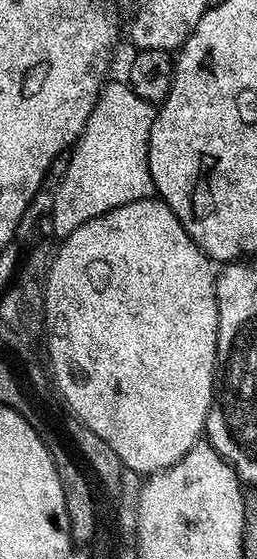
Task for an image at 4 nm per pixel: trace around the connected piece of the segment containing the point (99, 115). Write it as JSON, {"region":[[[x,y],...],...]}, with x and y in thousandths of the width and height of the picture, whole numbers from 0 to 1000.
{"region":[[[420,145],[385,163],[370,191],[261,283],[265,299],[222,326],[230,335],[198,369],[198,404],[218,428],[265,426],[315,401],[440,372],[603,347],[572,293],[572,259],[603,200],[607,191],[549,179],[490,145]]]}

